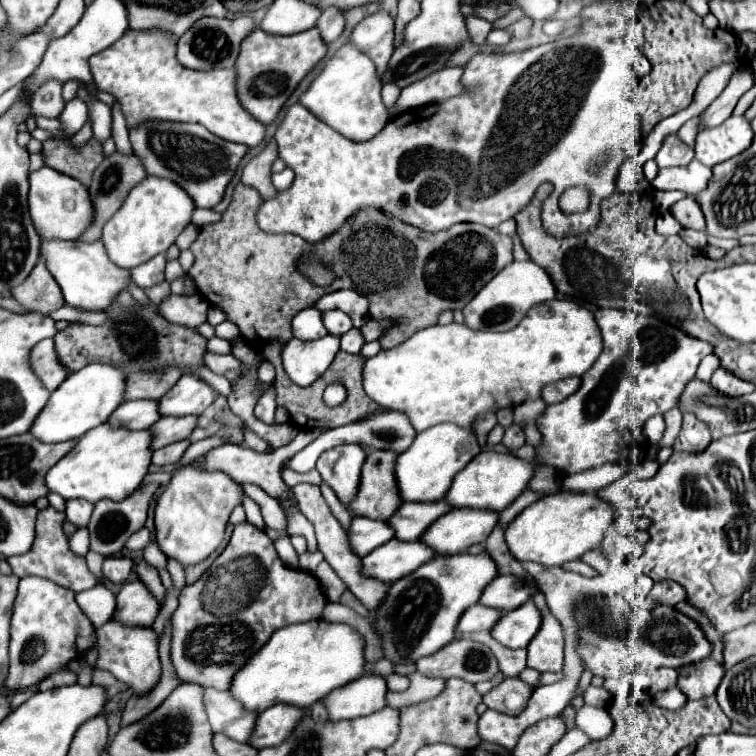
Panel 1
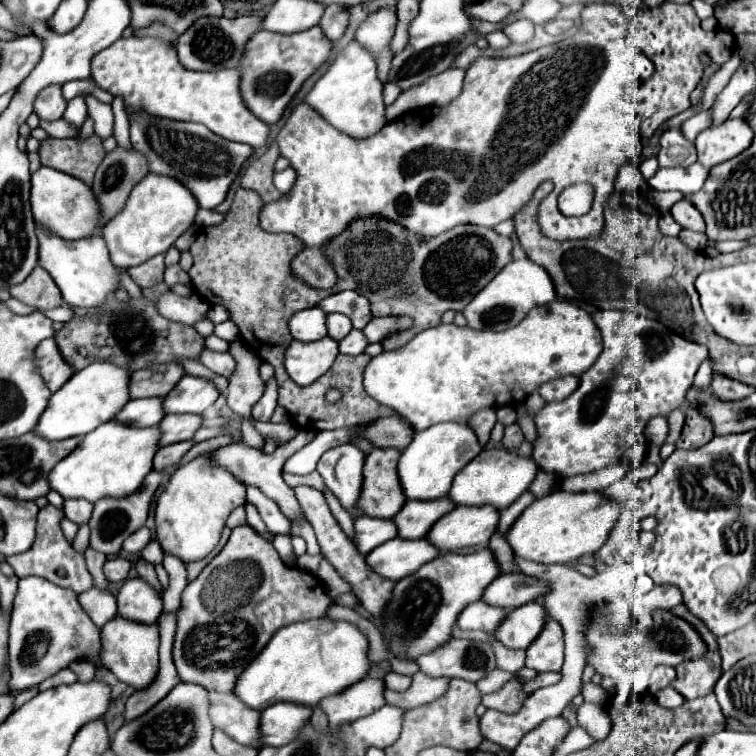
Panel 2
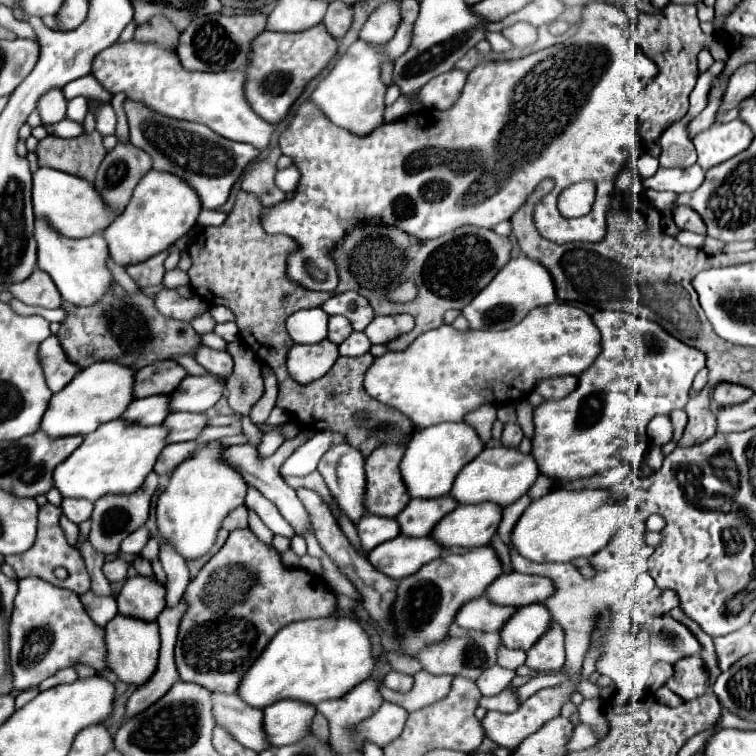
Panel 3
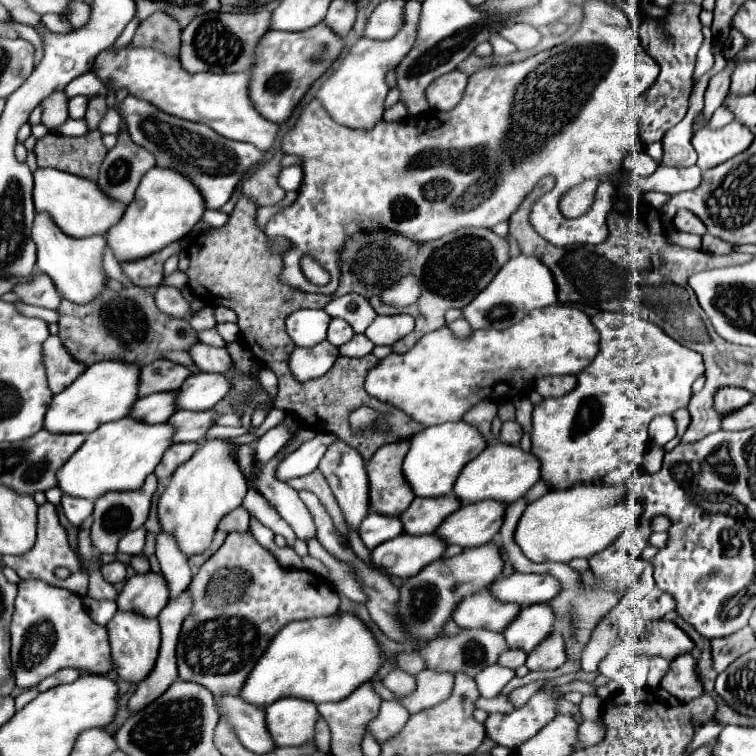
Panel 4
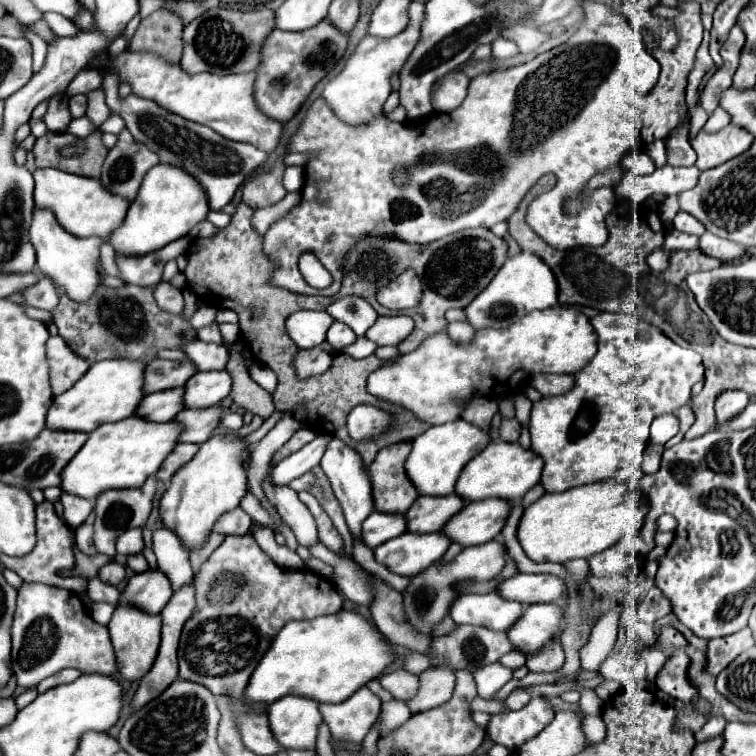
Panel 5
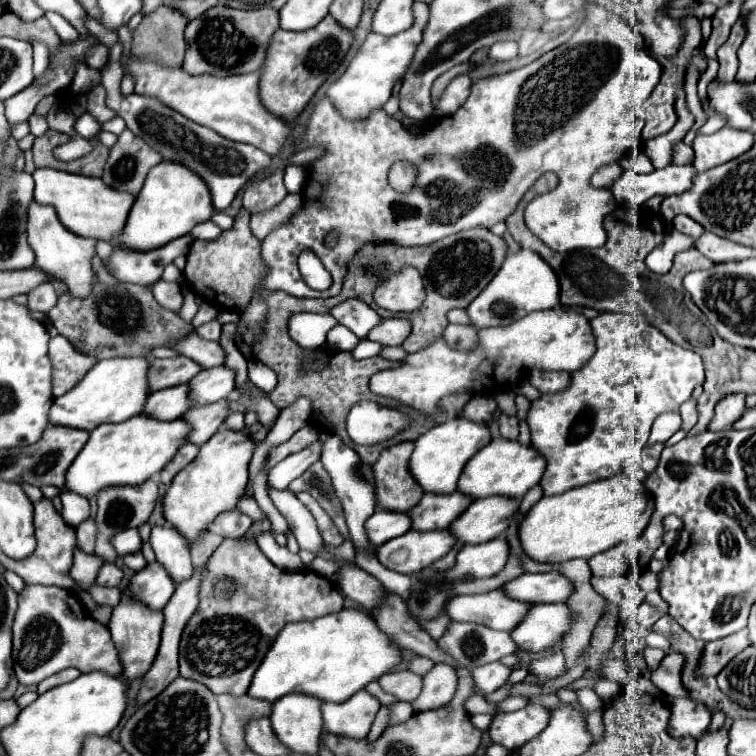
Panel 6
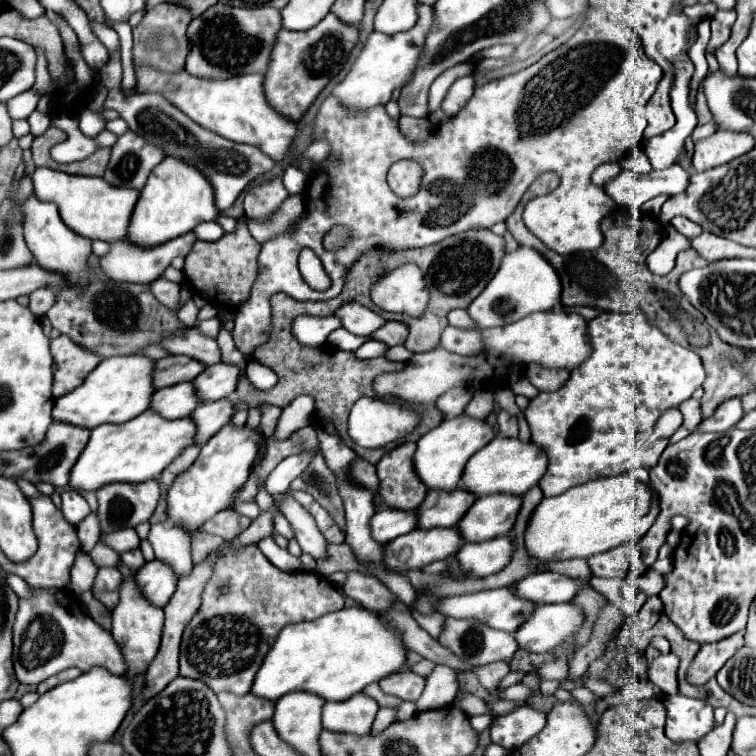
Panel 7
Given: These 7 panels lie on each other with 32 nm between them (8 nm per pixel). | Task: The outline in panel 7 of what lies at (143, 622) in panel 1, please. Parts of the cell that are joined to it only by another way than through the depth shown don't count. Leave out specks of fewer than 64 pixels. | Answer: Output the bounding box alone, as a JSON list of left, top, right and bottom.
[136,558,178,608]

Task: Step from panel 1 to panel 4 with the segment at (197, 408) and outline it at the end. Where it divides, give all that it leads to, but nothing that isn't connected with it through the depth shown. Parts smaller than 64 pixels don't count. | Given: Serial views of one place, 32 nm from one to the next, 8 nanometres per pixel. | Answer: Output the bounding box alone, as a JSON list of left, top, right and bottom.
[178,372,230,410]

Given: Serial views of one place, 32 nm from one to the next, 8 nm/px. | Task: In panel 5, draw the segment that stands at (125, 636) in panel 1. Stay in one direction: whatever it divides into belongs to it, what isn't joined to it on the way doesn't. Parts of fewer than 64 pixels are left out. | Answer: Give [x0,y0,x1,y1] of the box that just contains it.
[108,604,162,682]

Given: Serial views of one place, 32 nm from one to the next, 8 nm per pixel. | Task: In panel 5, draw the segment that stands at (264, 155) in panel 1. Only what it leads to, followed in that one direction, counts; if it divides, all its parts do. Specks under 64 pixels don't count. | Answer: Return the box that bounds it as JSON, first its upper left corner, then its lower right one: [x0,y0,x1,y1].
[242,160,286,210]

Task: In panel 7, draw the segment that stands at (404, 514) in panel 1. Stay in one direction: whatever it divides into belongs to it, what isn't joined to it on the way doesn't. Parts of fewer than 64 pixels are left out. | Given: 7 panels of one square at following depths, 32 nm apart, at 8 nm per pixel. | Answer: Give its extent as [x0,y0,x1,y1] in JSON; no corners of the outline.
[418,488,476,528]

